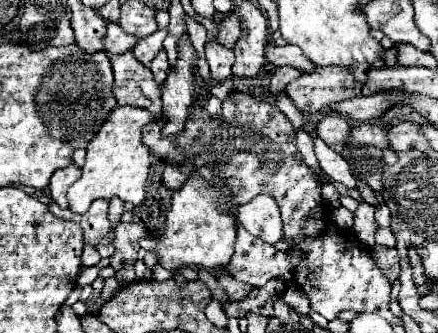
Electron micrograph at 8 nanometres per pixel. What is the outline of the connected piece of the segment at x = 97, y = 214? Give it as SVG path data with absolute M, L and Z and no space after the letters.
M95 200L91 208L85 214L73 214L71 210L61 212L59 206L53 202L49 204L49 210L65 220L75 220L85 232L85 244L111 244L113 240L113 226L109 222L109 202L107 200Z

